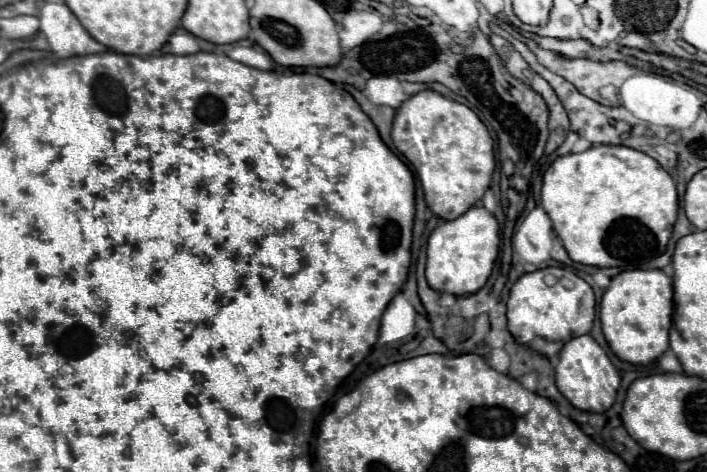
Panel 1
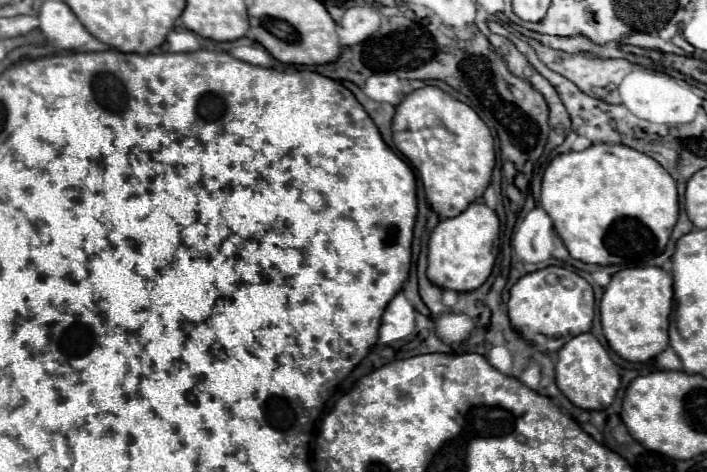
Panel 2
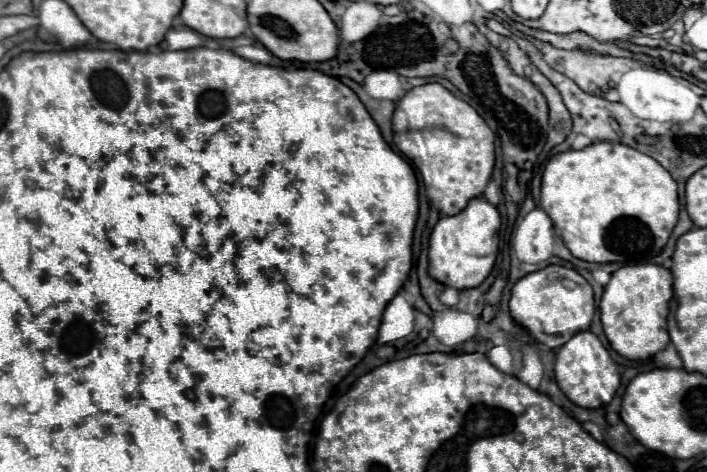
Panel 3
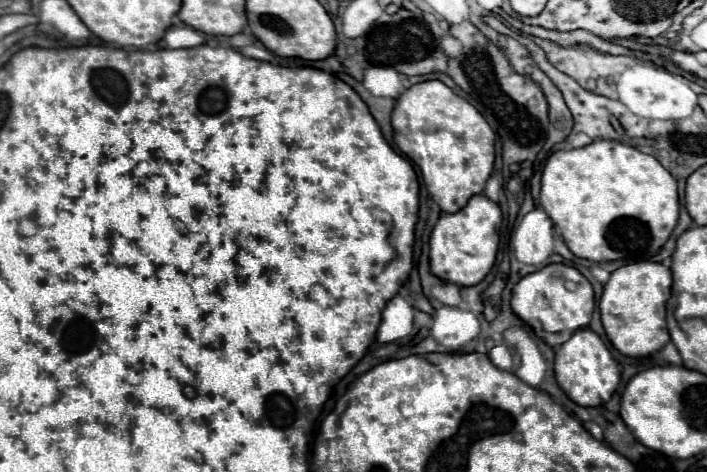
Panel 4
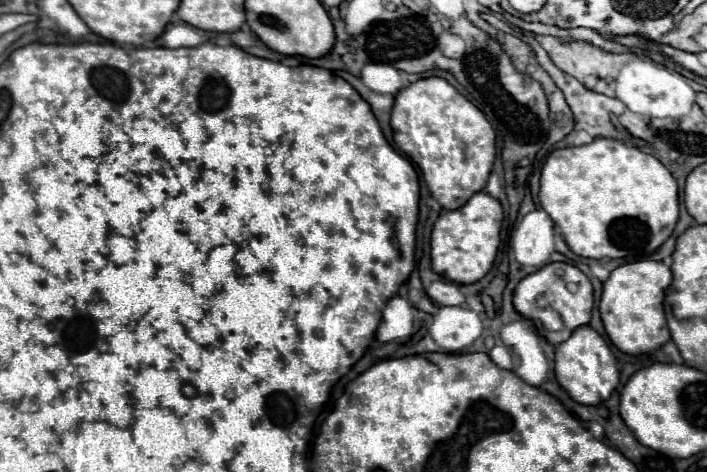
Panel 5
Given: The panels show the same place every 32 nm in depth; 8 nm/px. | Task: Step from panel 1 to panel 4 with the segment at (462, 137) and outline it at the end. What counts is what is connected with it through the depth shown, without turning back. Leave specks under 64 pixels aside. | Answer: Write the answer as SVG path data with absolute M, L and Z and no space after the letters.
M426 80L404 90L396 98L396 106L392 112L392 128L396 146L420 168L426 188L430 196L438 202L442 212L458 212L458 208L462 208L462 204L466 204L470 196L484 190L494 166L494 130L468 100L458 96L444 82Z

